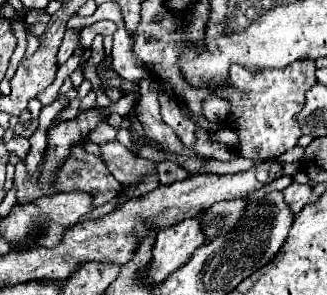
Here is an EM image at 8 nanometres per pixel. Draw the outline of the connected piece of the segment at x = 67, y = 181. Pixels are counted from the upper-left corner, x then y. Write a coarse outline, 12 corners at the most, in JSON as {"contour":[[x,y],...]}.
{"contour":[[72,146],[52,182],[86,192],[94,206],[114,200],[120,182],[100,156]]}

